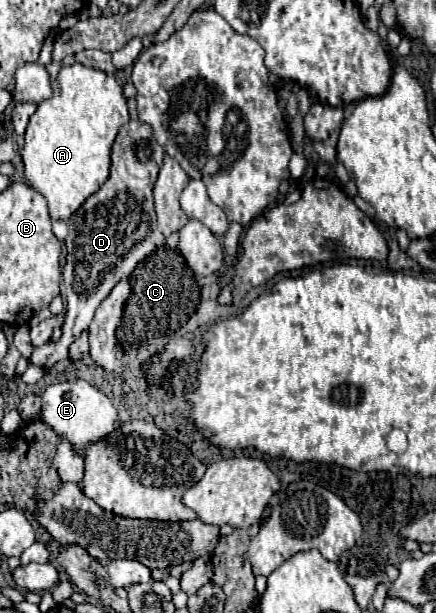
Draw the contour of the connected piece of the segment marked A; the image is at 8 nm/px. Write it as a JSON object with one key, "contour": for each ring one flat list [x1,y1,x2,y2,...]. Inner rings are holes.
{"contour":[[82,64,60,70,54,82,54,96,40,102,28,122,22,150,24,176,48,200,52,220,68,220,106,182,114,138,128,120,126,98,114,76]]}

